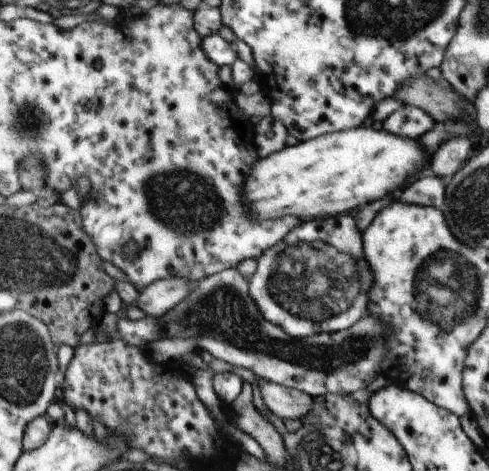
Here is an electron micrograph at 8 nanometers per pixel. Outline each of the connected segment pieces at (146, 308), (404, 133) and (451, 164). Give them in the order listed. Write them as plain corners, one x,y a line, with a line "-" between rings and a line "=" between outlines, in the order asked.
170,277
154,281
145,287
143,292
139,292
137,306
142,309
146,315
160,319
162,315
165,315
171,308
180,304
191,293
191,284
189,282
192,281
184,277
=
402,105
394,113
383,120
383,128
400,137
419,139
426,134
435,123
433,118
419,107
=
451,137
432,155
430,170
436,176
452,176
470,154
468,137

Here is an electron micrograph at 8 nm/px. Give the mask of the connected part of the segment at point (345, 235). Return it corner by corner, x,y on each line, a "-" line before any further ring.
340,214
326,220
314,218
303,221
256,259
256,272
248,280
250,296
260,314
291,338
301,339
320,333
343,331
367,315
374,276
364,258
360,236
362,233
356,230
356,223
352,218
348,214

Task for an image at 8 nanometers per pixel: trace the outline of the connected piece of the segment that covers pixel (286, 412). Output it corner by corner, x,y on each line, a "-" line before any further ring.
255,375
255,380
267,410
272,410
280,418
294,418
296,420
304,412
308,412
308,408
312,408
313,398
309,394
258,375

